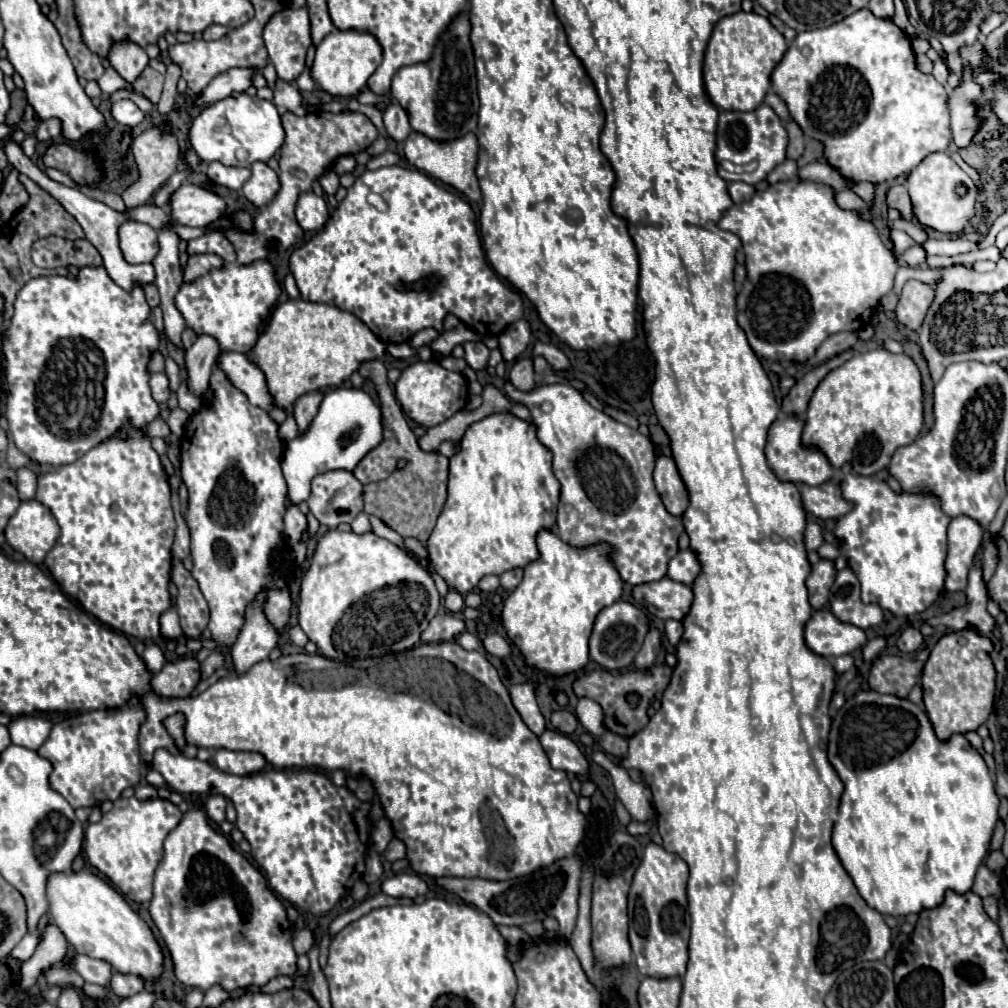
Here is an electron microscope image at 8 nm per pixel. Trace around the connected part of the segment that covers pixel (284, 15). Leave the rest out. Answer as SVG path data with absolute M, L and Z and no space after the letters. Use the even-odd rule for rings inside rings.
M288 8L284 12L278 12L272 16L272 20L264 28L264 42L268 48L270 62L274 64L278 78L288 80L290 84L296 82L296 78L304 72L306 68L306 50L312 44L310 36L310 20L308 20L308 8Z

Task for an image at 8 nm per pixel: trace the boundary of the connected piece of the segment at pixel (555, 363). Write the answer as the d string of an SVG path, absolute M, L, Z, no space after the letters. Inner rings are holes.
M536 342L534 348L532 348L534 356L544 356L552 368L556 370L566 370L570 364L568 364L568 358L564 356L564 352L552 344L544 344L544 342Z

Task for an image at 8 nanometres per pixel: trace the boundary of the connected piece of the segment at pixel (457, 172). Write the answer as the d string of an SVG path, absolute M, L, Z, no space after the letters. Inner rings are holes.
M412 132L406 142L404 142L404 156L410 164L416 166L418 170L428 172L430 176L442 180L444 184L450 184L452 188L456 188L458 192L462 192L468 200L472 202L480 202L482 200L482 192L478 186L478 178L476 178L476 162L478 162L478 140L476 136L470 132L458 140L452 142L444 142L438 144L430 138L426 138L424 134Z

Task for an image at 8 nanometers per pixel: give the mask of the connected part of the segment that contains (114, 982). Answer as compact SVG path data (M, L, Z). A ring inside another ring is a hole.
M114 972L112 980L110 980L110 988L118 998L128 998L128 996L134 996L144 990L144 980L138 976L132 976L132 974Z

